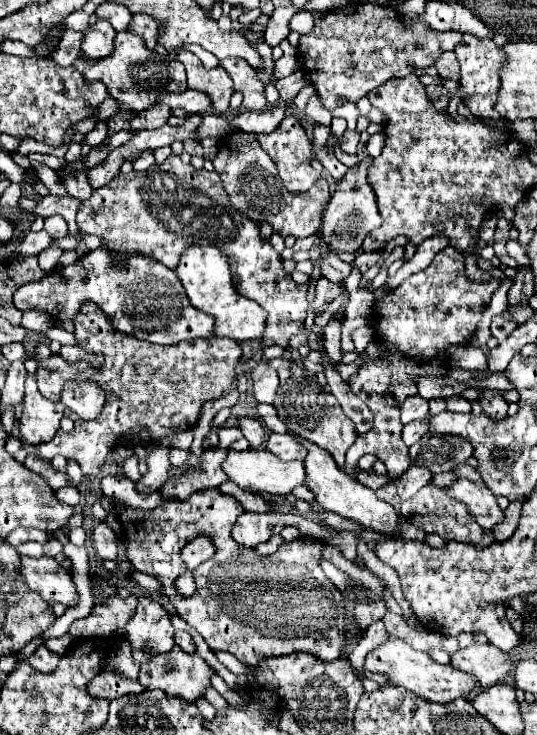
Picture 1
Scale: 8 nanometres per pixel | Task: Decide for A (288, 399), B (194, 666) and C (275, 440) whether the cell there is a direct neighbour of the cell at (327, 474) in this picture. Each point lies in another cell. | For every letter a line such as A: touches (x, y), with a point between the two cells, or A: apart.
A: touches (325, 451)
B: apart
C: touches (304, 446)

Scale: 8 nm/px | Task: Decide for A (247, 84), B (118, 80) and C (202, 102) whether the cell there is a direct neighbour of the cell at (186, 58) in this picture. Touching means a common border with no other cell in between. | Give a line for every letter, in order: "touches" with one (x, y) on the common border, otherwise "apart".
A: touches (229, 76)
B: touches (184, 70)
C: touches (205, 93)

